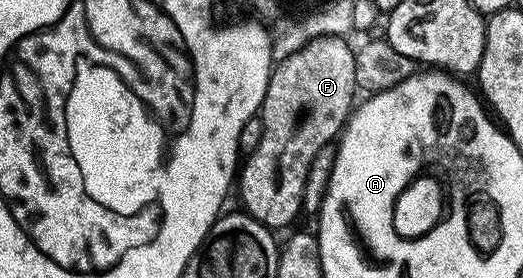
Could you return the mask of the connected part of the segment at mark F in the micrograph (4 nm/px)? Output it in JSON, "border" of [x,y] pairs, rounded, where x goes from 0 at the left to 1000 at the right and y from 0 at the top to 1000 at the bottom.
{"border":[[[641,129],[595,144],[572,173],[572,187],[556,187],[549,216],[528,227],[514,270],[511,331],[495,399],[503,489],[495,504],[495,532],[488,532],[488,547],[467,572],[449,655],[451,680],[461,680],[467,766],[503,813],[553,813],[566,791],[568,770],[577,766],[579,662],[587,662],[595,576],[602,576],[602,547],[610,547],[610,532],[631,522],[650,486],[677,392],[675,338],[685,335],[679,288],[681,201],[677,169],[667,169],[660,147],[658,133]]]}

